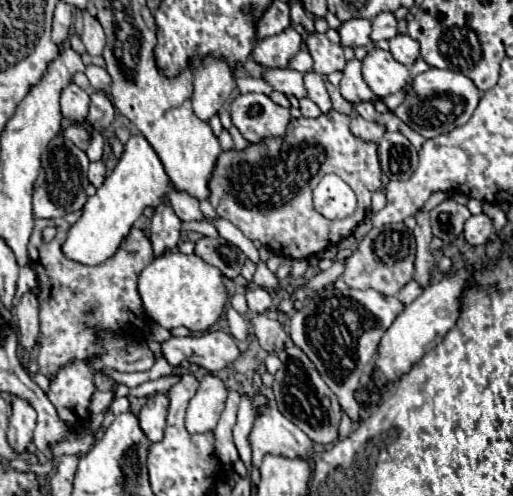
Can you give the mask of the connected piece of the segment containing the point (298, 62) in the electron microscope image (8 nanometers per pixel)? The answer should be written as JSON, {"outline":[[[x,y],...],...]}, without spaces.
{"outline":[[[305,45],[304,48],[301,48],[299,53],[291,59],[289,68],[295,69],[302,73],[313,70],[313,59]]]}

